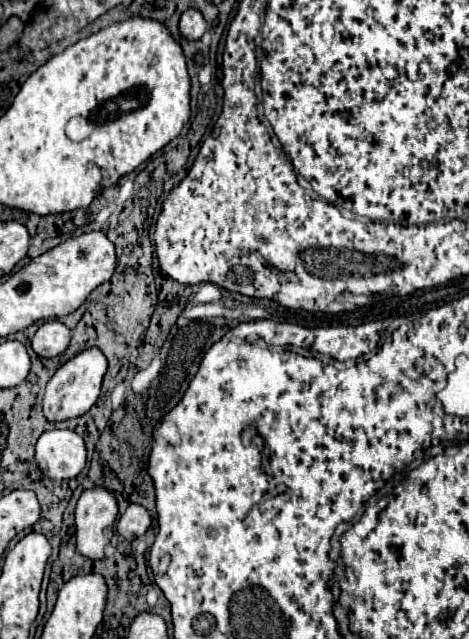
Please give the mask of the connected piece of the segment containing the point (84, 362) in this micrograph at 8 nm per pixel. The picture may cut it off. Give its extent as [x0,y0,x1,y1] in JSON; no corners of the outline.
[42,349,106,423]

